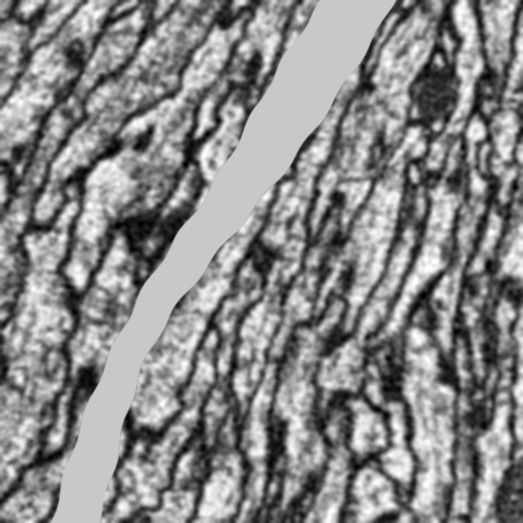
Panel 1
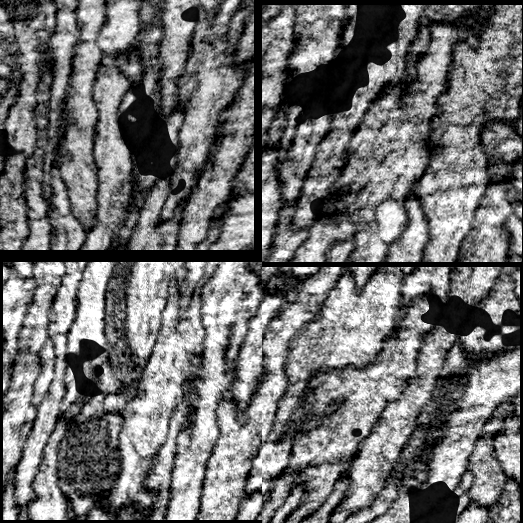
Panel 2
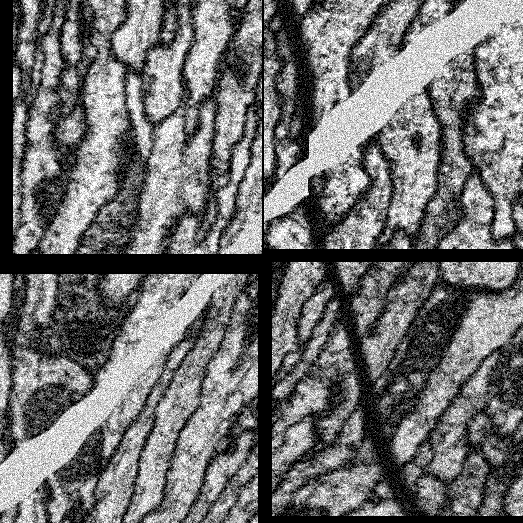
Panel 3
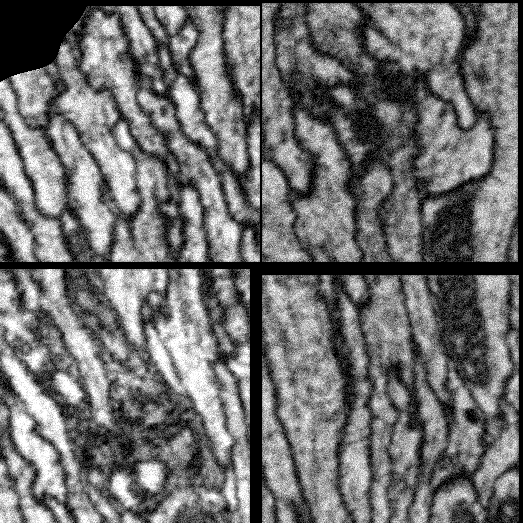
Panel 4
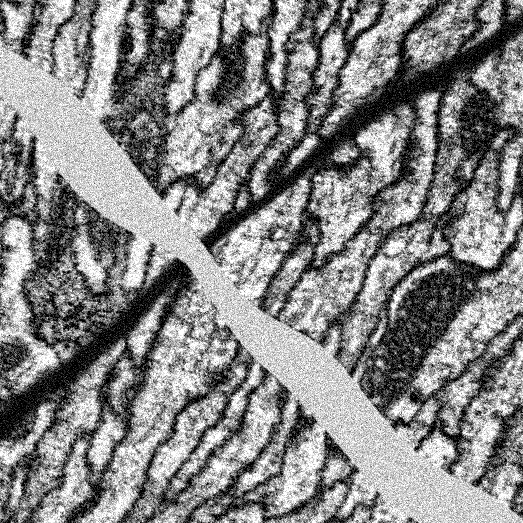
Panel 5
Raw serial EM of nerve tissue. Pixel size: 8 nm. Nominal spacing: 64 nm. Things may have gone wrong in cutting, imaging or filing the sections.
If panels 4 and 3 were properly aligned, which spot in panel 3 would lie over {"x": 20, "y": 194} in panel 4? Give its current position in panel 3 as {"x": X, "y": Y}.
{"x": 108, "y": 14}

